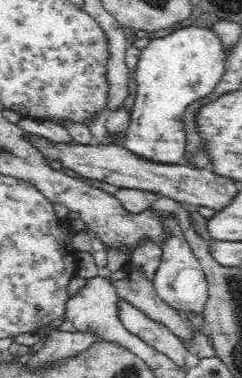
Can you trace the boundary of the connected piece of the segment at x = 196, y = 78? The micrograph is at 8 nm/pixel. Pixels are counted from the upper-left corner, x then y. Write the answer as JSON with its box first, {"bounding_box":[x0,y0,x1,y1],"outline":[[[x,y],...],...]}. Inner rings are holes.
{"bounding_box":[120,27,225,163],"outline":[[[183,27],[165,37],[151,39],[147,47],[141,49],[137,71],[133,73],[135,91],[131,121],[125,136],[120,139],[122,147],[146,160],[183,163],[187,145],[182,120],[185,110],[195,100],[203,101],[215,87],[220,79],[219,75],[215,75],[215,65],[223,65],[225,56],[225,47],[210,27]],[[199,81],[209,87],[199,87]]]}

